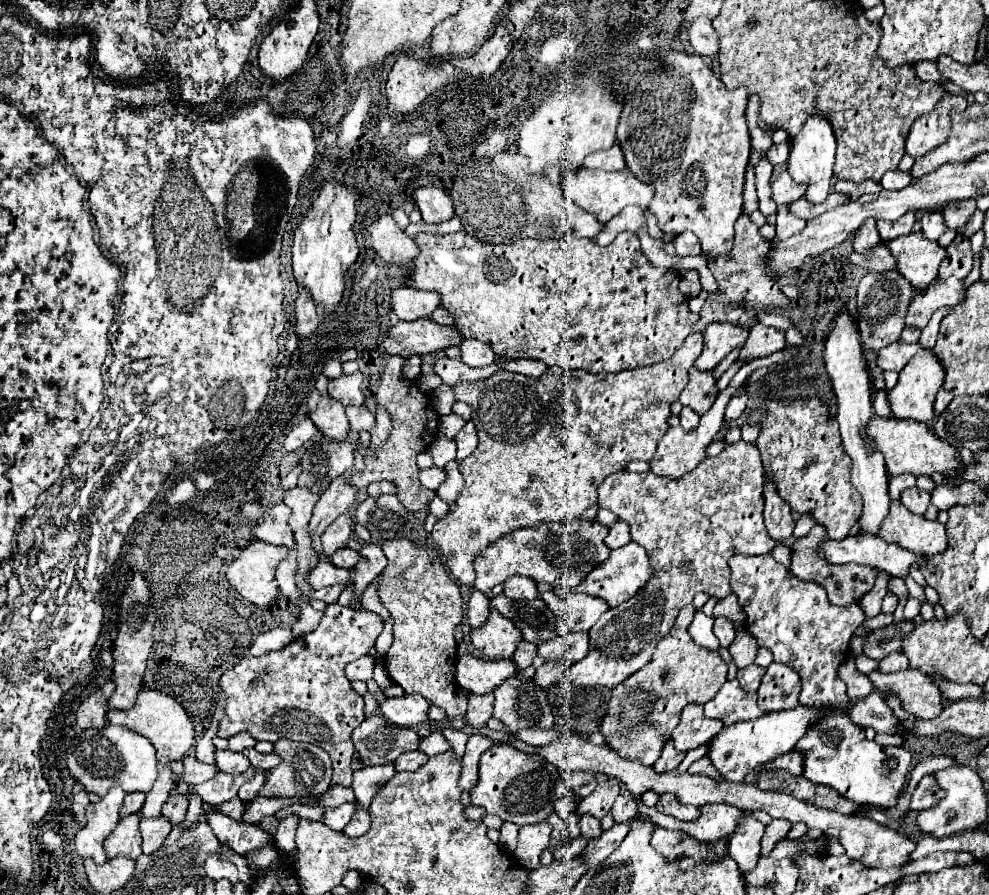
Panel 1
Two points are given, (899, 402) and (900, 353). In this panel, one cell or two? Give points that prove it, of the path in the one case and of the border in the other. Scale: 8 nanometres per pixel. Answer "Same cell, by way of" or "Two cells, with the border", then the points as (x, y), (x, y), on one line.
Two cells, with the border (899, 373), (904, 369), (904, 366), (906, 366), (908, 362), (912, 361), (912, 358), (915, 358), (918, 354), (921, 354), (925, 349)

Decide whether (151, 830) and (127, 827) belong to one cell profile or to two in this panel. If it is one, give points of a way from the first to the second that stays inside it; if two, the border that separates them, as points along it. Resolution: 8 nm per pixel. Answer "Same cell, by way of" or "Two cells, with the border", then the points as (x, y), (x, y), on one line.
Two cells, with the border (141, 817), (139, 829), (141, 832), (141, 847), (143, 853)

